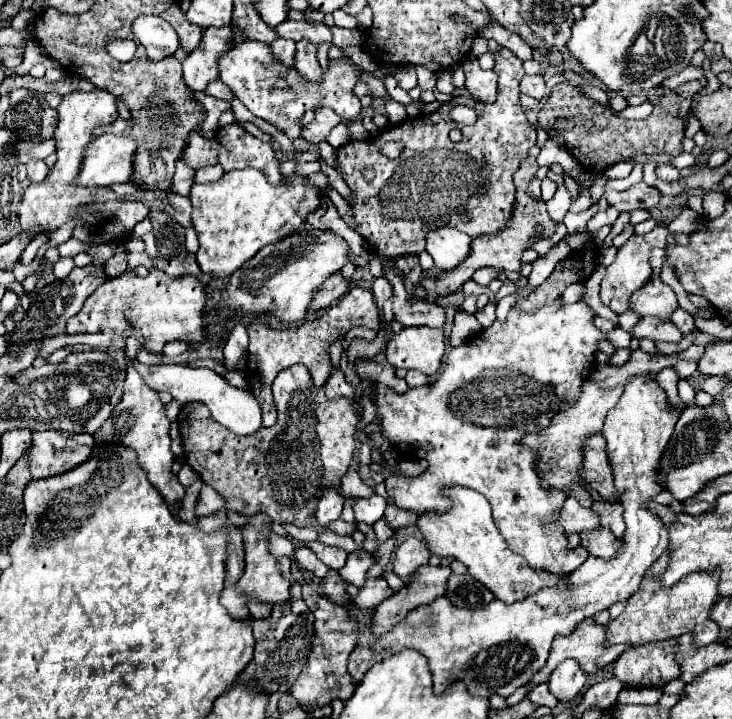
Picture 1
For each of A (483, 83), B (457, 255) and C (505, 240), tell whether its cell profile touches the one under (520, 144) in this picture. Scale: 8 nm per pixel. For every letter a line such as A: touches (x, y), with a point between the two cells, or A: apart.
A: touches (496, 91)
B: touches (446, 226)
C: touches (512, 208)

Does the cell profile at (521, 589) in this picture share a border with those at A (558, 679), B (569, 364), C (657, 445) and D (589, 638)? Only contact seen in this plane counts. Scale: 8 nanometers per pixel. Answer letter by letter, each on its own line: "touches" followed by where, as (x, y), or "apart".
A: apart
B: touches (493, 522)
C: touches (531, 594)
D: apart

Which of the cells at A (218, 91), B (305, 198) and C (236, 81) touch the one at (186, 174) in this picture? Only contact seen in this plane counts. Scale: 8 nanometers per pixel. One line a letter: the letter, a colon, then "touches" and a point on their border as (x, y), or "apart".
A: apart
B: touches (190, 189)
C: apart

